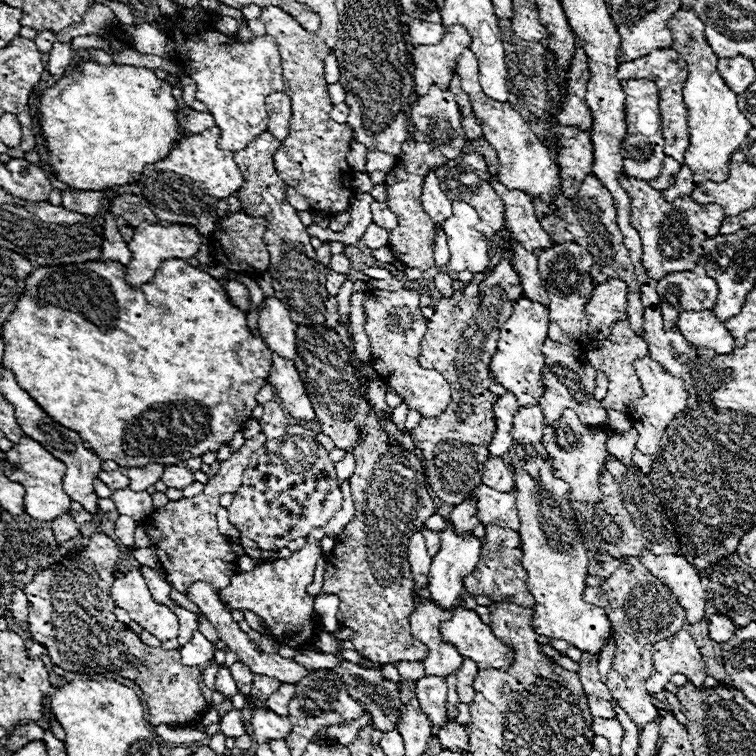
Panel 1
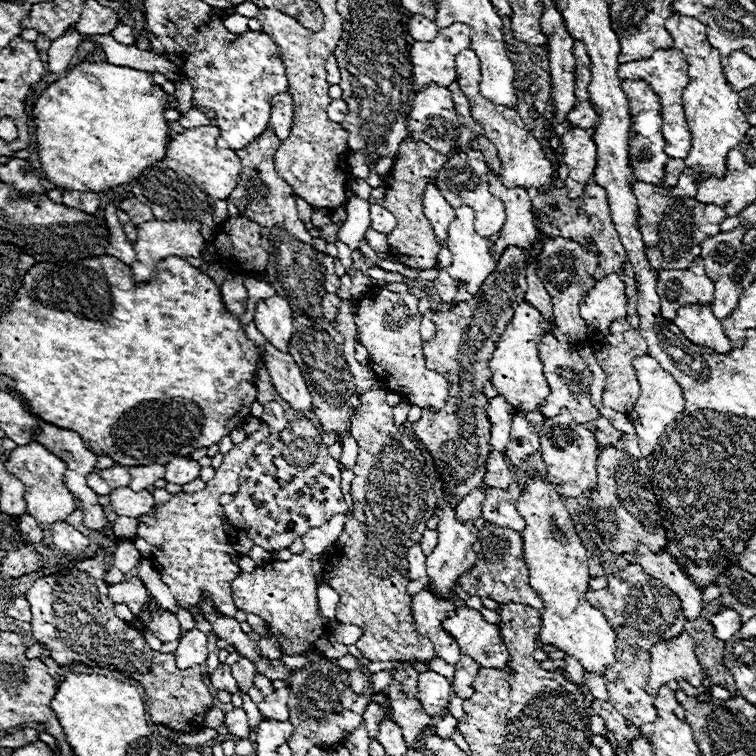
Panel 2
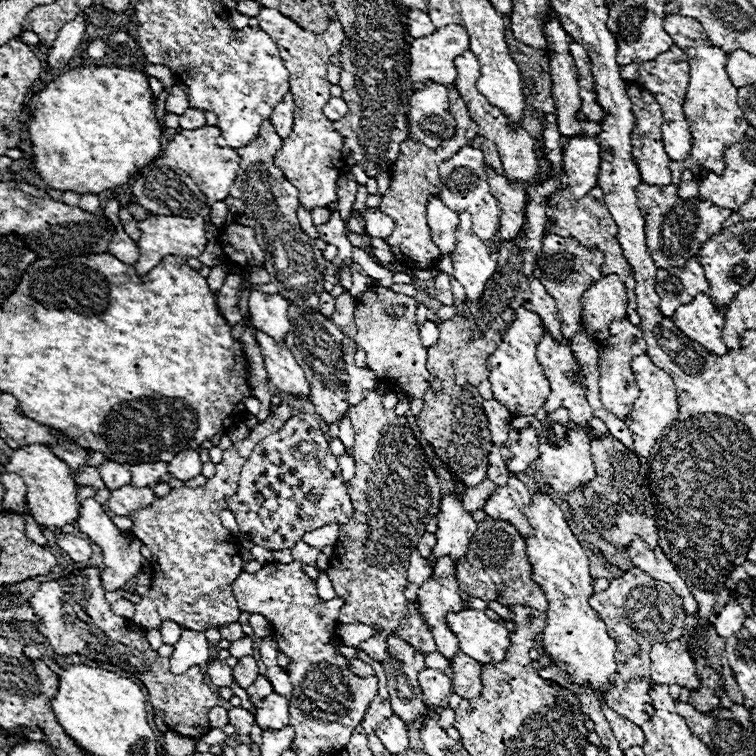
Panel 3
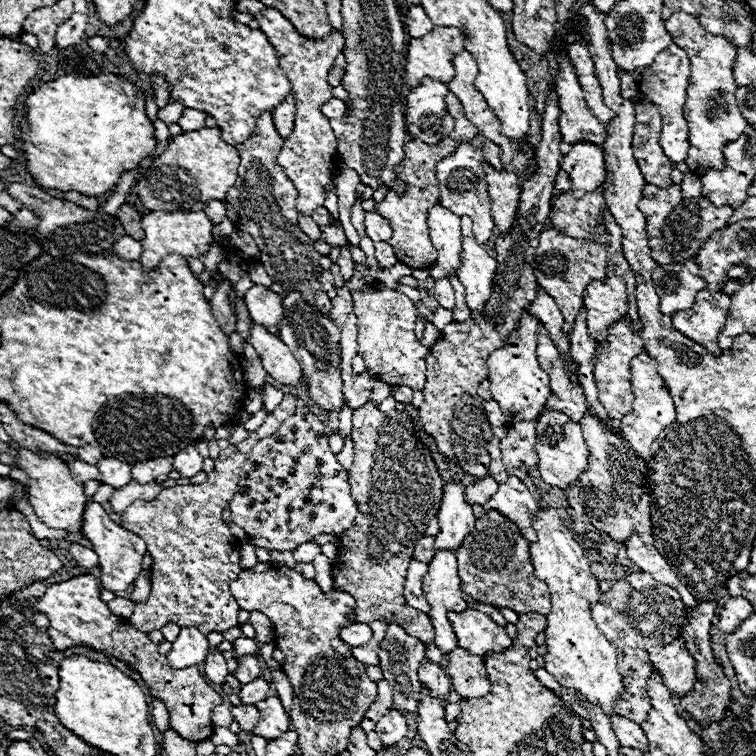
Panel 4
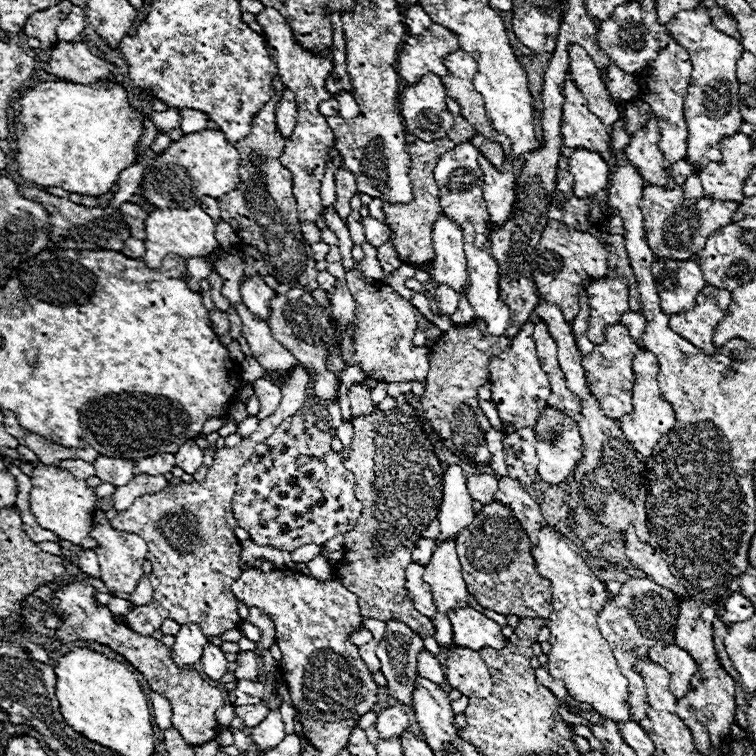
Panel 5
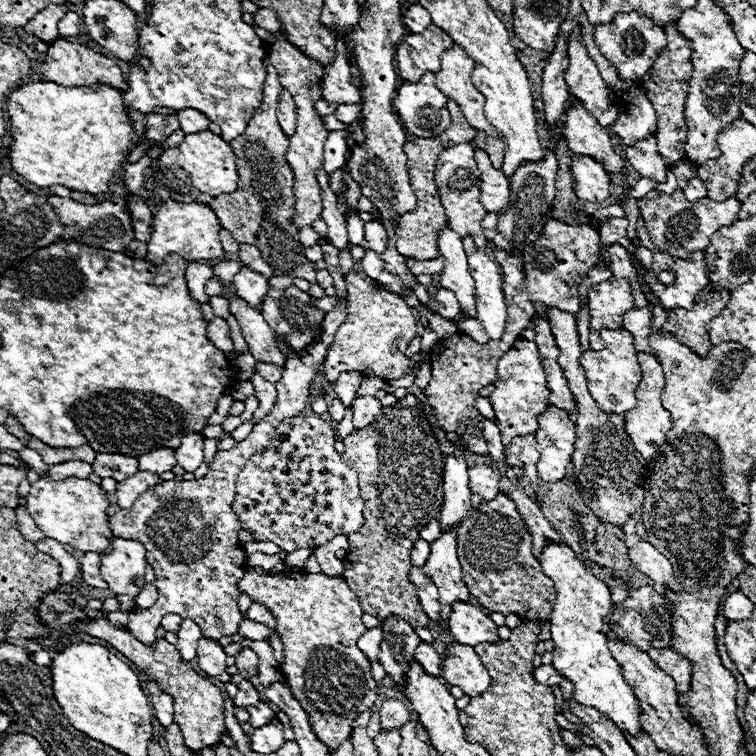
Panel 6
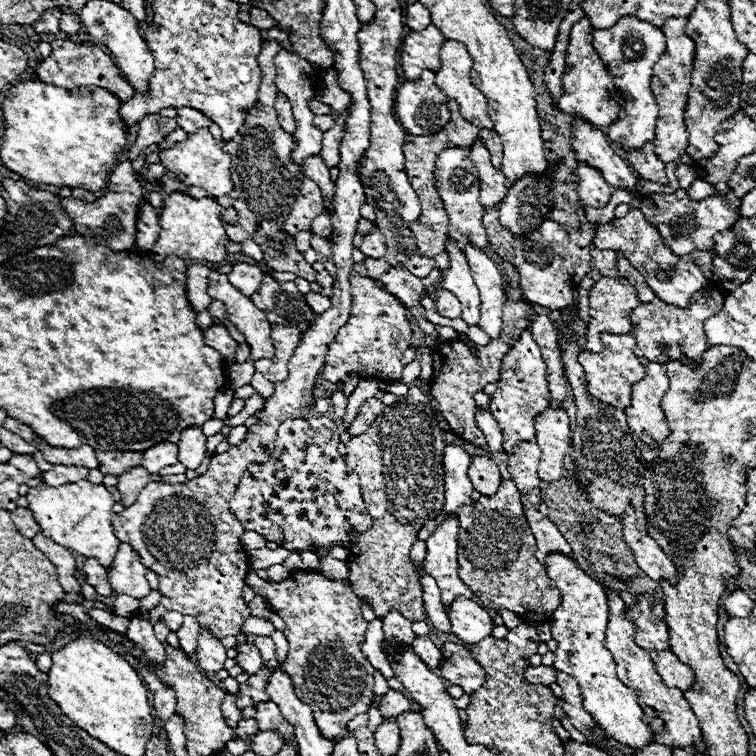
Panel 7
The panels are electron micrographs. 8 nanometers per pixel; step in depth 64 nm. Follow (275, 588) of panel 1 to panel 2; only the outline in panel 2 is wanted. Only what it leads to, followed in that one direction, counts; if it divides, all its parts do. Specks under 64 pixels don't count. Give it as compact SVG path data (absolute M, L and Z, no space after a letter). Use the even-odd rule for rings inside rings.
M341 467L341 488L344 498L350 504L350 514L352 514L352 496L350 496L350 486L355 475L352 469ZM336 516L320 528L312 528L302 536L304 554L294 554L288 562L268 562L258 566L254 572L242 572L232 582L232 598L238 610L248 614L258 614L268 622L270 634L274 634L282 646L282 652L288 656L306 656L316 652L316 642L326 634L328 626L320 614L316 598L316 578L312 574L312 554L320 554L326 546L332 546L342 532L344 520L348 516Z

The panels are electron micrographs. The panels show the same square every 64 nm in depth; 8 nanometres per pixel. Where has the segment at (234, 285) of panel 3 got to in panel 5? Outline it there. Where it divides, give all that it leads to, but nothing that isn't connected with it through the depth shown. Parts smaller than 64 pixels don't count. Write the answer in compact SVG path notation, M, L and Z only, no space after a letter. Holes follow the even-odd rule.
M212 310L212 312L210 312L210 320L212 320L212 326L214 326L214 330L216 330L218 340L220 340L224 346L228 346L228 344L232 342L232 338L230 338L230 322L228 322L228 314L218 312L218 310Z

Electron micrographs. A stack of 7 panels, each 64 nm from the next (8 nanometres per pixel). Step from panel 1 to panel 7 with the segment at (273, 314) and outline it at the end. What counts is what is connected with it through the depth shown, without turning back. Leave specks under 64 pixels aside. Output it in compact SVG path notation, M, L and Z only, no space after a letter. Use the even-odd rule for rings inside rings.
M234 262L232 264L232 272L228 274L228 280L232 282L232 286L236 286L238 290L244 290L244 294L254 294L260 288L262 282L262 270L256 264L250 262Z

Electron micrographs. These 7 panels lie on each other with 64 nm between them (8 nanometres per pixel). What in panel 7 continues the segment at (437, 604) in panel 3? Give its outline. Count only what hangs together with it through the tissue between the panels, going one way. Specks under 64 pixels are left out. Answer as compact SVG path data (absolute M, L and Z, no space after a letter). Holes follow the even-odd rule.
M444 514L436 530L426 540L428 554L422 570L430 574L440 586L442 602L446 608L448 602L452 602L452 598L456 596L474 598L472 590L458 578L458 560L456 560L458 530L460 530L458 514Z

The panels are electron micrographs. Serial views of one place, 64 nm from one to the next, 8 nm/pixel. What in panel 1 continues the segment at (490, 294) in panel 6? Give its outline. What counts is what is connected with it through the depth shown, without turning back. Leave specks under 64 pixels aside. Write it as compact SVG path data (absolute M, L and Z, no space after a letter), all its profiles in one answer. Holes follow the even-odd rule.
M452 202L452 208L452 218L442 224L450 248L448 270L470 270L472 274L482 274L490 264L490 256L488 238L476 230L478 214L466 202Z

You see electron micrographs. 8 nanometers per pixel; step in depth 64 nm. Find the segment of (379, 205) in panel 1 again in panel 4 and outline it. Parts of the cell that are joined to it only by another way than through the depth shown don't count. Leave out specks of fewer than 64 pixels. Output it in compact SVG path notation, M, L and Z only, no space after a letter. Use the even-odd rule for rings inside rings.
M378 212L364 214L364 228L366 228L366 236L372 242L388 242L392 238L392 228L388 220L382 218Z

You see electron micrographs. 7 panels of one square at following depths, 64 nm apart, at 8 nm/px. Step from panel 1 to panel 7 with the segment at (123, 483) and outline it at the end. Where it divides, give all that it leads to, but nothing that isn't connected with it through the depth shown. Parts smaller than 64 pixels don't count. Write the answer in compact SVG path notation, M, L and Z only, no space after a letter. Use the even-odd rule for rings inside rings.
M108 450L108 452L96 452L96 458L100 462L100 472L102 474L116 474L116 476L120 476L126 468L132 468L132 466L140 464L142 452Z

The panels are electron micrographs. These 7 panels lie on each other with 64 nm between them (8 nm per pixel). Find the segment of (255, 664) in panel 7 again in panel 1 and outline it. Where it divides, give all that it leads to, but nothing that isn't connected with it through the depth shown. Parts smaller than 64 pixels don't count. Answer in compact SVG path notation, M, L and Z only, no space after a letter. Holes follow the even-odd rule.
M236 662L230 666L230 672L232 672L232 678L236 678L236 686L240 694L248 696L252 690L252 676L254 676L252 670L244 662Z

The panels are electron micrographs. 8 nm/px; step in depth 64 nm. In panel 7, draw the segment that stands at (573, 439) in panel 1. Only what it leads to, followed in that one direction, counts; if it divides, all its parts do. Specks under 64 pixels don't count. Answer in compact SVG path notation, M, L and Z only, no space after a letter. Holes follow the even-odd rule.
M548 408L536 416L534 428L536 428L536 444L542 452L538 476L546 482L560 480L568 448L570 420L564 410Z

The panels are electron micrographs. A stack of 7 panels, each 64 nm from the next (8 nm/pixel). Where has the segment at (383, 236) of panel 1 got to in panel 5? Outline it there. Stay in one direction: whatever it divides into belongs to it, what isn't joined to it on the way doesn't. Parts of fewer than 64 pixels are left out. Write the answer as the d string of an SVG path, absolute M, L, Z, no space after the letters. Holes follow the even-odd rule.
M392 232L390 234L390 239L384 246L380 246L380 250L378 250L378 260L380 260L380 264L382 264L382 268L384 268L386 272L394 272L396 268L400 268L400 266L404 264L394 248L393 238L394 234Z

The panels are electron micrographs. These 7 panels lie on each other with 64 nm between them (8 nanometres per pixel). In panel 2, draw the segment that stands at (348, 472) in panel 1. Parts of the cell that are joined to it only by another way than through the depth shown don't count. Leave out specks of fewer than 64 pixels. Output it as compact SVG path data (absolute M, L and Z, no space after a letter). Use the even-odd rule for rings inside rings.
M350 432L342 438L342 446L344 446L344 452L342 452L340 464L344 464L344 466L354 466L356 454L358 454L358 444L356 444L356 440L352 438Z

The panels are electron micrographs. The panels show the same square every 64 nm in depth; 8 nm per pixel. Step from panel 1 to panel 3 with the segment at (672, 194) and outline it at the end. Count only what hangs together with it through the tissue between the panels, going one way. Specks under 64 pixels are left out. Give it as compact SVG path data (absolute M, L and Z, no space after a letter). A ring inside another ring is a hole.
M686 170L686 172L682 174L680 184L678 184L678 194L680 194L680 198L696 198L696 196L698 196L698 188L700 188L698 180L694 178L694 174L690 174L690 170Z

